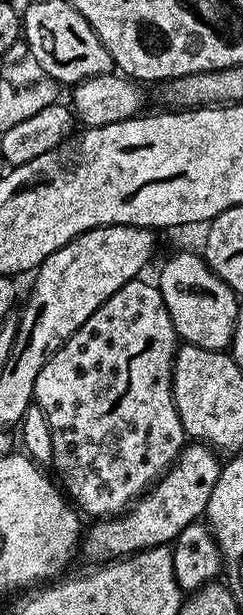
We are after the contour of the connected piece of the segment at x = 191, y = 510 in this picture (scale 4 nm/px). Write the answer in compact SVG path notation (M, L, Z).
M188 442L180 451L180 457L171 468L140 497L133 503L132 507L121 512L119 516L111 518L100 518L92 525L87 525L86 531L82 536L82 556L89 560L92 566L99 566L113 558L128 557L136 552L145 551L152 547L162 547L171 545L186 530L186 526L197 523L207 513L210 494L214 494L214 485L218 483L222 460L219 460L217 449L210 444L203 442Z

